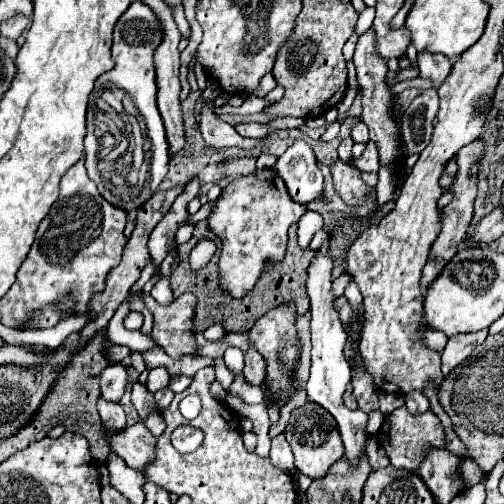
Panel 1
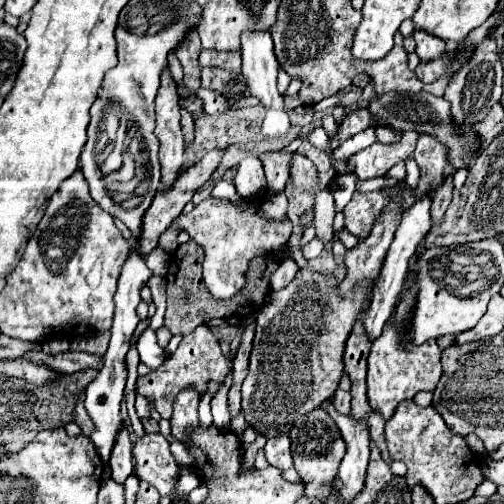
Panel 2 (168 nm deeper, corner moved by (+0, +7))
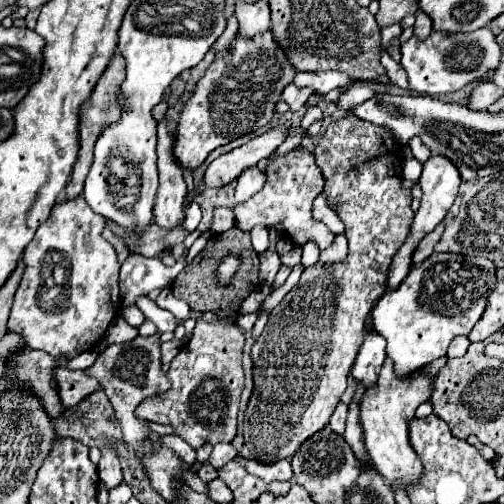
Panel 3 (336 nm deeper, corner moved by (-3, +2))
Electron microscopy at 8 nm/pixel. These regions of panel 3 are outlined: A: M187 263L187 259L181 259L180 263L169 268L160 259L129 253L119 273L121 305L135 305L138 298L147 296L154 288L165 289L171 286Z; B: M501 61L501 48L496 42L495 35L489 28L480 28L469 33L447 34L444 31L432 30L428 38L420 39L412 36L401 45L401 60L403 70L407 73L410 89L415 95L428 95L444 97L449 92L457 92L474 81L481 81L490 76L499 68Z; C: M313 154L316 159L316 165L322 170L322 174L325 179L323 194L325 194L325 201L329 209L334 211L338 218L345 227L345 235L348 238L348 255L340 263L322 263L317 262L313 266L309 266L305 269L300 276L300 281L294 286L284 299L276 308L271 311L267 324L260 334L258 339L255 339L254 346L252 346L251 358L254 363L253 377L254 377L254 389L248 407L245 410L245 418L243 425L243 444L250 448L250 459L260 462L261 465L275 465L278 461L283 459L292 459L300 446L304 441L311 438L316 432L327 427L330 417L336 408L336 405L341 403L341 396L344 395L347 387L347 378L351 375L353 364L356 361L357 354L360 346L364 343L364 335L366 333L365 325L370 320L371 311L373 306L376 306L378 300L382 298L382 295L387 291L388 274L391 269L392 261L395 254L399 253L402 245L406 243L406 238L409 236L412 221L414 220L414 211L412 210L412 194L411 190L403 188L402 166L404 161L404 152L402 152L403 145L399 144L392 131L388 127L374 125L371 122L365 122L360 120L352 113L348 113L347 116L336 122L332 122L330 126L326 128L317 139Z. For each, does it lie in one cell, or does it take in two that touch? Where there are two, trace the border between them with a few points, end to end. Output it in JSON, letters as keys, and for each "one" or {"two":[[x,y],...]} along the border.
{"A":"one","B":"one","C":"one"}

